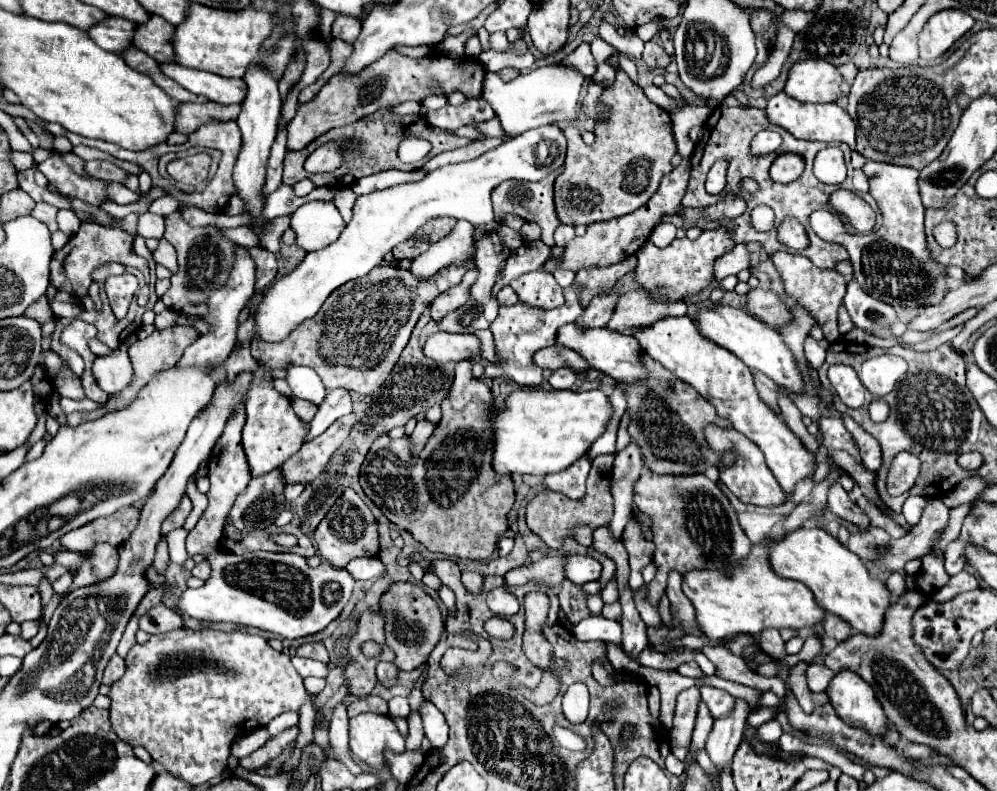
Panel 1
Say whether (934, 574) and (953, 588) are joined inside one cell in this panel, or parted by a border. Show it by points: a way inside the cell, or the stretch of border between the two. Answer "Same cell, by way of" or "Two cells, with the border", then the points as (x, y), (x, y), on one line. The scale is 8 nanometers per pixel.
Two cells, with the border (930, 598), (931, 594), (934, 594), (936, 591), (939, 591), (940, 589), (943, 589), (948, 584), (948, 581), (950, 580), (951, 576)

